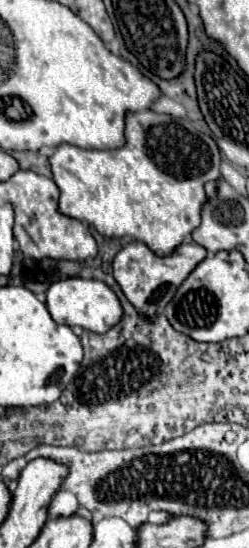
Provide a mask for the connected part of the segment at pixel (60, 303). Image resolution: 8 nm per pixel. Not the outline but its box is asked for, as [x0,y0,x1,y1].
[47,278,123,334]

